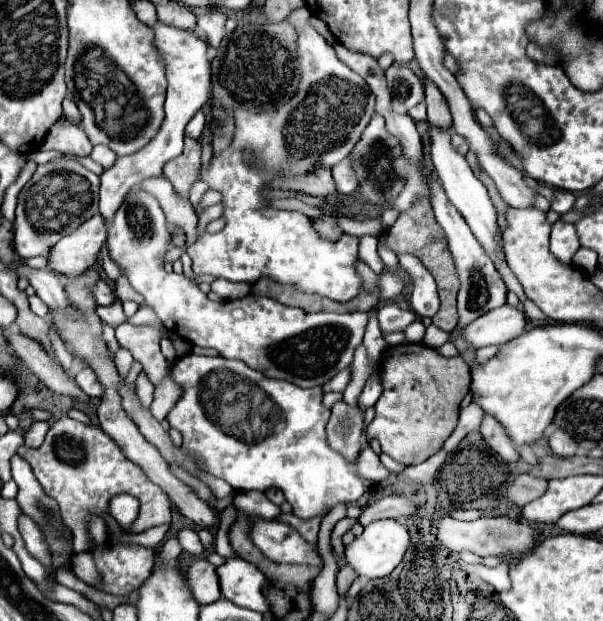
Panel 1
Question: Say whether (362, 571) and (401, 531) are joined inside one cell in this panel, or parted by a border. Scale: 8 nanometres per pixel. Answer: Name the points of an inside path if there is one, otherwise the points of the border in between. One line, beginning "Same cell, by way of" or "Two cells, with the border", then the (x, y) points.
Same cell, by way of (377, 557)

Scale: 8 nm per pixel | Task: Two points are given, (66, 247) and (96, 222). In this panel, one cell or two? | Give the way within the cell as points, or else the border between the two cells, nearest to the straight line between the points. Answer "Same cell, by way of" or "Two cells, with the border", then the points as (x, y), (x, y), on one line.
Same cell, by way of (84, 238)

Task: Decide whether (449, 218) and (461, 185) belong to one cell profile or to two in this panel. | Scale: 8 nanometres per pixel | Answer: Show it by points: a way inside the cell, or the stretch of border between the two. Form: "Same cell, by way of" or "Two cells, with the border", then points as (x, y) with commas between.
Two cells, with the border (436, 176), (449, 197), (450, 203), (461, 213), (462, 219), (466, 220), (470, 231), (473, 233)

